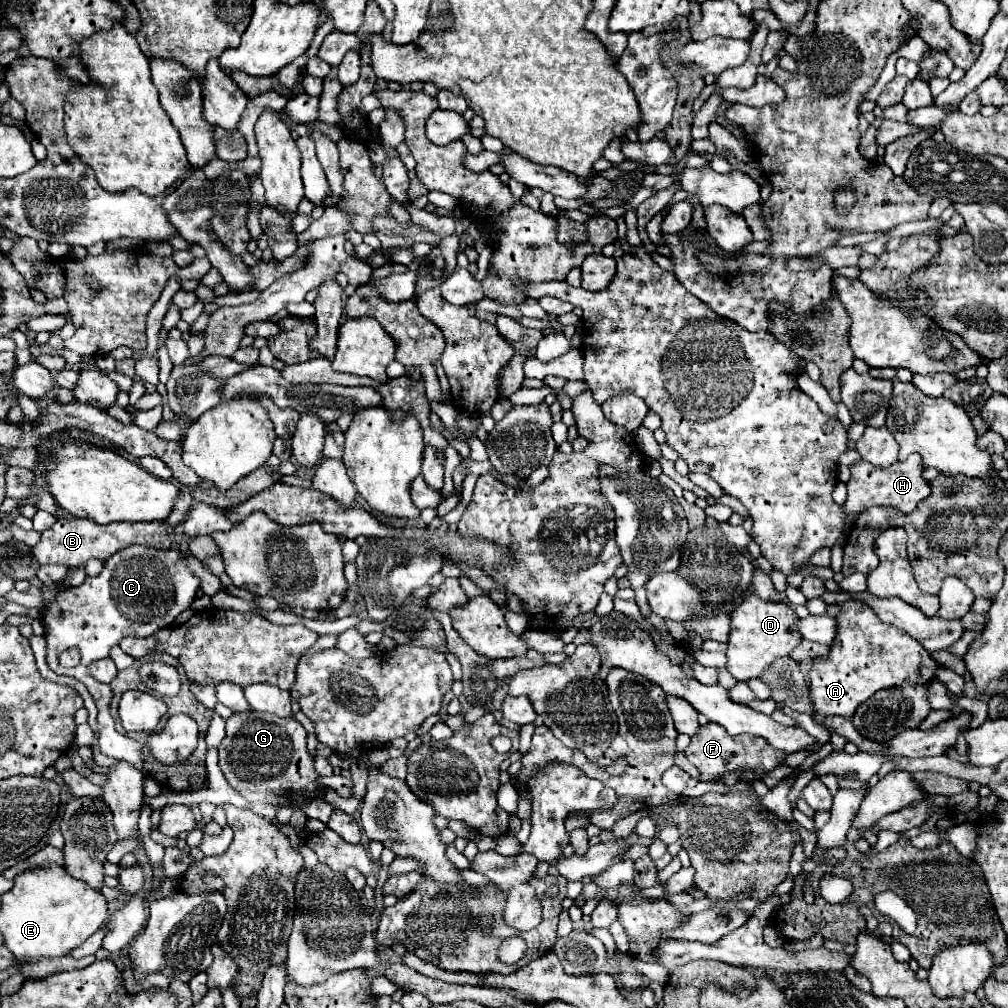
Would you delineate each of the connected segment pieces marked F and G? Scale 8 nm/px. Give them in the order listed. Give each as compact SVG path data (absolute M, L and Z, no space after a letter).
M707 723L701 727L697 735L691 737L689 747L685 749L687 759L697 767L699 771L699 781L709 783L709 785L721 785L725 791L729 791L729 785L725 783L725 777L735 773L737 783L753 783L769 775L779 763L789 755L785 751L777 751L771 743L761 737L754 737L748 733L739 736L729 735L721 725Z
M243 711L233 713L227 719L227 735L219 745L219 767L227 777L229 785L251 803L269 803L269 805L307 805L313 799L321 799L327 789L319 785L319 773L313 767L313 757L305 743L305 729L293 717L277 717L271 713Z

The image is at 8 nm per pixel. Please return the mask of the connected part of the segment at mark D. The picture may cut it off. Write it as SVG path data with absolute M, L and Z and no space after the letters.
M749 593L737 611L731 615L731 633L727 641L727 669L737 681L749 681L761 677L761 673L783 655L789 655L793 647L799 645L801 635L797 635L791 625L797 621L795 611L781 603L771 603L761 599L757 593Z

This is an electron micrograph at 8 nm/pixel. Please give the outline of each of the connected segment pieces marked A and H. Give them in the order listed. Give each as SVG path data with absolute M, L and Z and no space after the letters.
M845 601L839 605L835 619L837 635L829 647L829 655L813 659L809 671L813 707L819 721L833 715L851 717L855 709L879 689L895 687L899 683L931 683L935 679L941 665L931 653L927 653L907 631L881 623L867 605Z
M909 455L903 463L893 463L887 469L877 469L867 461L859 461L851 467L851 479L847 483L847 501L843 505L845 513L859 515L861 511L883 505L883 507L897 507L903 513L911 513L923 499L931 495L929 481L923 477L925 467L921 467L921 455Z

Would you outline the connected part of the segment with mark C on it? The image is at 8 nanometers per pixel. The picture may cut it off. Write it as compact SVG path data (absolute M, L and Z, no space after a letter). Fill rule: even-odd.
M129 545L111 555L97 577L87 577L83 585L57 593L55 601L45 609L43 621L47 639L47 665L57 675L71 675L81 681L95 699L99 709L97 727L101 753L113 759L125 759L133 763L139 771L143 771L143 743L137 743L115 731L115 723L109 713L109 703L113 697L111 687L95 681L87 673L87 665L91 661L109 657L109 649L127 635L149 637L159 629L171 625L177 615L191 605L197 589L199 579L185 567L177 549L157 551L155 547L147 545ZM71 647L79 649L81 661L77 667L61 667L59 655Z

